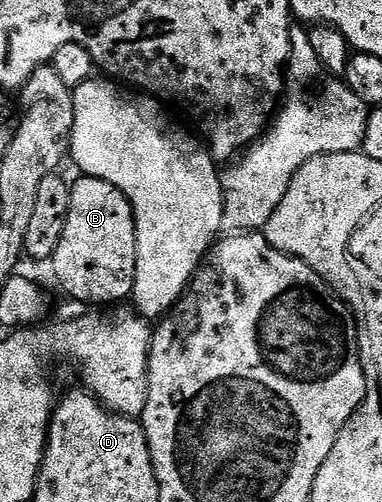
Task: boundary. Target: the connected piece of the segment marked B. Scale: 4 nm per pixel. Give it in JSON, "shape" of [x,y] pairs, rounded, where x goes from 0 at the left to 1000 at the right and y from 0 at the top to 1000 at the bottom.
{"shape":[[[217,349],[215,359],[194,359],[188,367],[188,410],[178,418],[178,442],[168,450],[168,474],[157,474],[157,490],[147,490],[147,506],[136,512],[141,526],[141,550],[152,556],[152,566],[186,590],[194,598],[207,598],[215,606],[288,606],[277,610],[298,610],[306,598],[319,598],[343,588],[351,580],[351,548],[361,536],[361,492],[356,490],[356,450],[351,448],[351,414],[340,406],[340,398],[304,371],[293,371],[283,363],[272,363],[249,351]]]}

